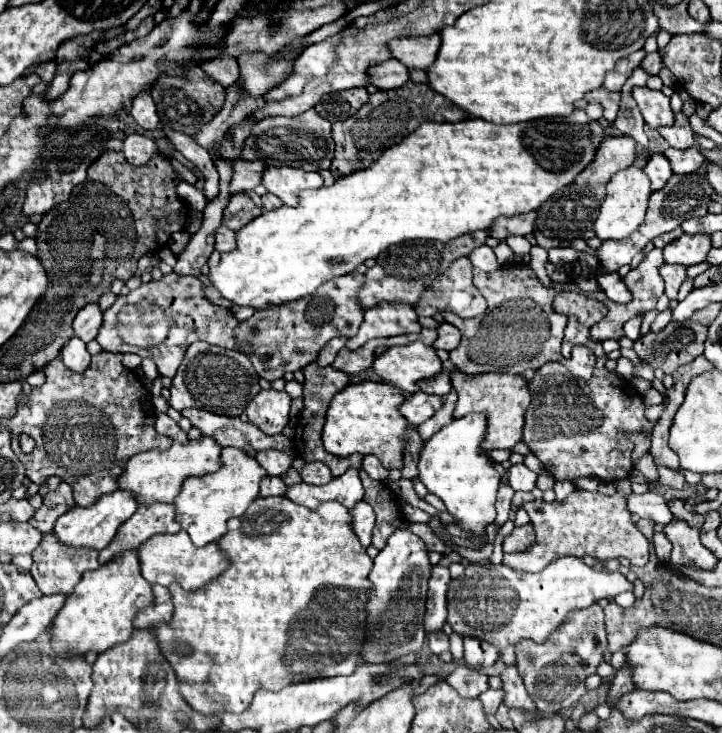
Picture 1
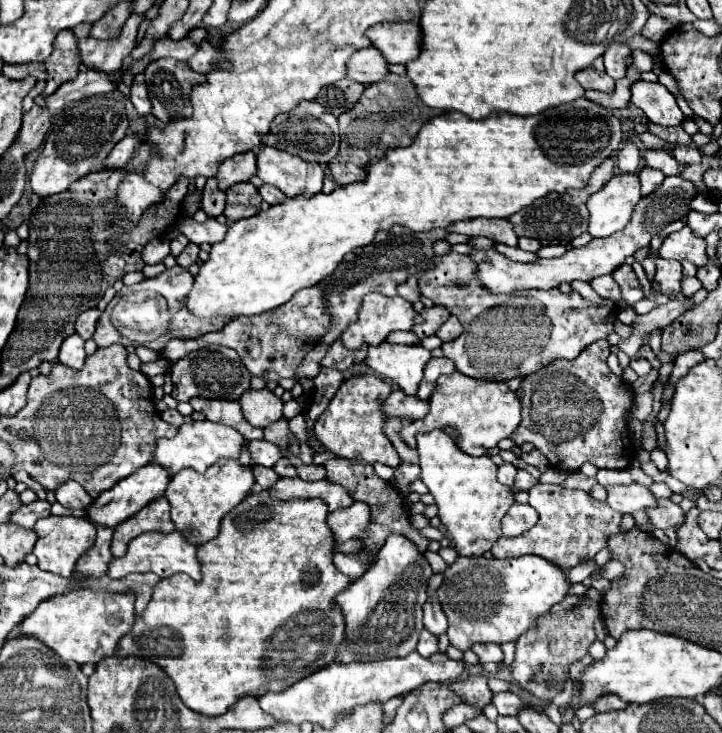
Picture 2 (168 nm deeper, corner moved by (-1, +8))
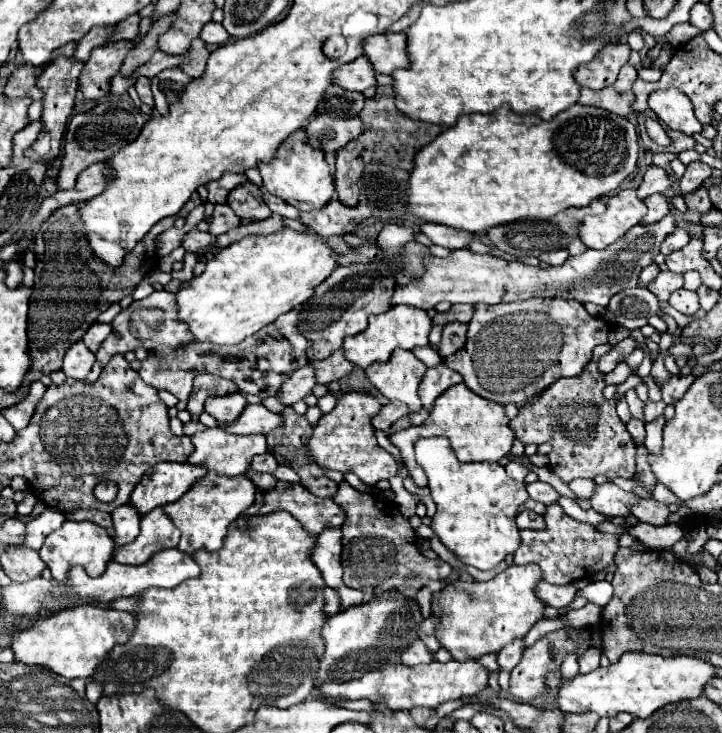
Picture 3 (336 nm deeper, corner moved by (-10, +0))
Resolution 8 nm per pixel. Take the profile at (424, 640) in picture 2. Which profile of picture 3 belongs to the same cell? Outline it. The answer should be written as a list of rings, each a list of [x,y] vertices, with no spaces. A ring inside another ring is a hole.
[[[416,639],[408,649],[404,649],[404,653],[402,653],[402,663],[404,665],[418,665],[418,663],[430,663],[434,659],[434,655],[430,655],[428,653],[428,649],[426,649],[426,645],[420,641],[420,639]]]

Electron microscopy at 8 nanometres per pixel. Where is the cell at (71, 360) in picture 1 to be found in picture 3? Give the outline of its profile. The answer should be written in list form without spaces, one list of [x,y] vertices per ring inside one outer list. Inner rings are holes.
[[[82,341],[74,343],[68,351],[66,351],[66,357],[64,357],[64,365],[62,365],[62,371],[66,377],[72,377],[72,379],[84,379],[90,369],[94,365],[94,353],[90,353]]]

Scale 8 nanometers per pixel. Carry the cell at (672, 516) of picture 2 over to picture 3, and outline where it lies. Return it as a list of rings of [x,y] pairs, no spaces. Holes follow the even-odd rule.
[[[642,499],[636,505],[632,505],[632,515],[638,517],[642,523],[652,525],[664,525],[670,509],[664,503],[658,503],[656,499]]]

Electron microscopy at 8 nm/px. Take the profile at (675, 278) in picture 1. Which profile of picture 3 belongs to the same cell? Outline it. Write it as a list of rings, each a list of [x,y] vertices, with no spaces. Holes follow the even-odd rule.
[[[660,271],[658,277],[648,285],[648,289],[658,297],[658,301],[668,301],[670,295],[680,289],[684,283],[682,275],[676,275],[672,271]]]

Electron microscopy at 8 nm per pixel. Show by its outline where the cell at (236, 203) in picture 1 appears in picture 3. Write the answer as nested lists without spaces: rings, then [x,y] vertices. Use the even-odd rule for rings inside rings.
[[[244,181],[242,185],[234,187],[228,193],[226,203],[246,223],[268,219],[272,215],[272,211],[268,211],[268,207],[266,207],[266,203],[262,199],[262,191],[252,181]]]

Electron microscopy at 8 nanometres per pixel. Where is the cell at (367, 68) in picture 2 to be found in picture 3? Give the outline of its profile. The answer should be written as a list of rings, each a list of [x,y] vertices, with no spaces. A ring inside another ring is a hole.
[[[358,57],[350,63],[340,65],[334,73],[332,73],[332,85],[340,85],[348,91],[364,91],[366,87],[376,85],[376,73],[372,71],[372,65],[368,63],[368,59]]]

